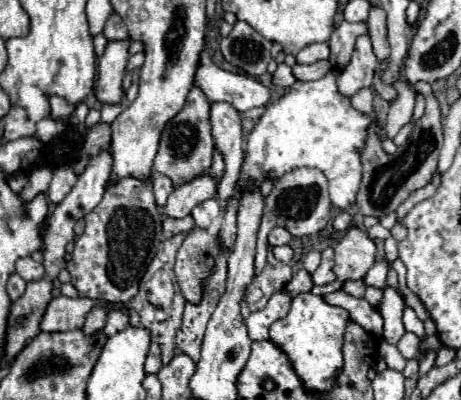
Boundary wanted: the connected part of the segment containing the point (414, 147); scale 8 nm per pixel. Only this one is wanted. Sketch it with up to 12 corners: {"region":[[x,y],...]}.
{"region":[[416,82],[424,116],[394,156],[374,126],[360,150],[356,208],[382,218],[422,188],[442,150],[440,102]]}

